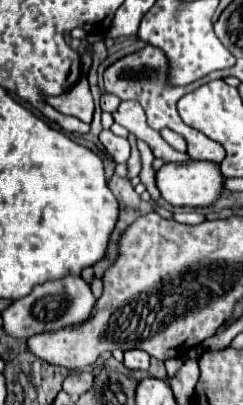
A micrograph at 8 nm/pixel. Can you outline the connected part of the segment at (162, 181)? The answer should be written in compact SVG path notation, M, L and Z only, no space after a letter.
M187 161L187 163L165 163L157 171L157 187L161 197L173 207L209 207L223 193L223 173L215 161Z

